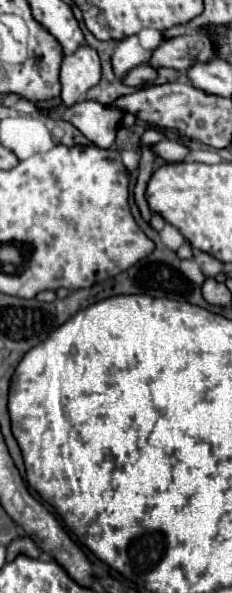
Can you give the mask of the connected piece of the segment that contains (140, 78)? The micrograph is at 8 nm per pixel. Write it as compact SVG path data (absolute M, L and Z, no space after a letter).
M147 64L147 66L137 66L135 70L131 70L131 74L127 74L127 78L123 82L127 86L143 86L155 78L157 78L157 70Z

